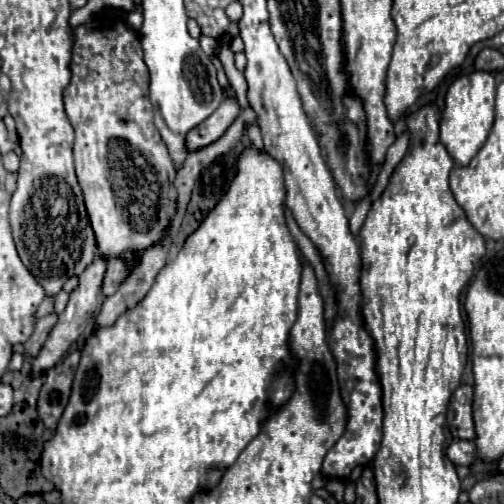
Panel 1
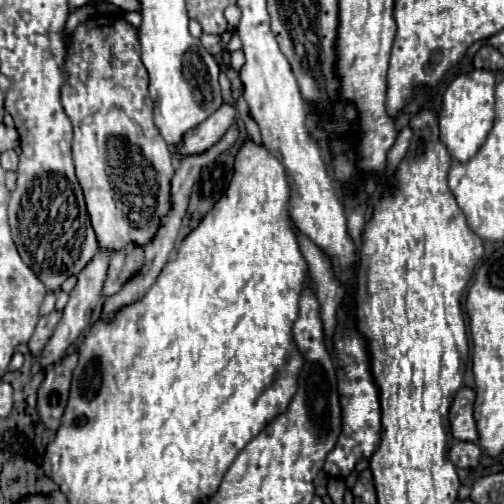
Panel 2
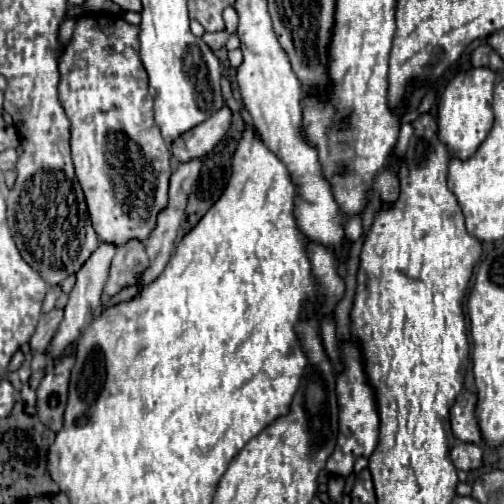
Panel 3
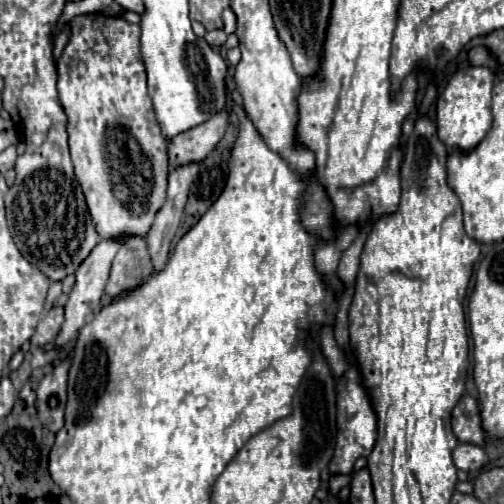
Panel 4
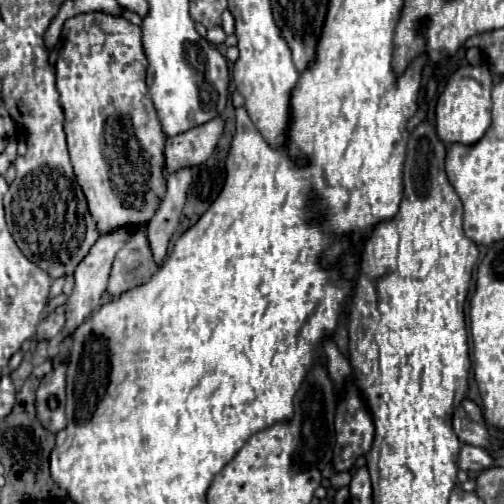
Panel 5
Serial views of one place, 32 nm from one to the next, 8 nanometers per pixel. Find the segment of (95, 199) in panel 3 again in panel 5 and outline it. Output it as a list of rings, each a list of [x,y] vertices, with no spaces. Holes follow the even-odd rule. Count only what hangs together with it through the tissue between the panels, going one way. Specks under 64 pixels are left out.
[[[102,12],[78,14],[66,20],[62,28],[64,46],[56,60],[56,84],[60,104],[66,114],[66,136],[74,174],[88,200],[88,210],[98,224],[98,232],[116,232],[116,228],[146,230],[166,192],[166,136],[156,118],[154,104],[146,88],[146,56],[142,50],[140,26]]]

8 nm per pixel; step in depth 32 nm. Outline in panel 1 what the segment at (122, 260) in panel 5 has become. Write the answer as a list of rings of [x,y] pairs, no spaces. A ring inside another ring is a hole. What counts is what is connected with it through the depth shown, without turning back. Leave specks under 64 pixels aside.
[[[108,260],[108,268],[104,274],[104,282],[102,282],[102,294],[104,296],[112,296],[118,290],[118,284],[126,278],[126,274],[130,272],[132,266],[126,266],[122,260]]]

